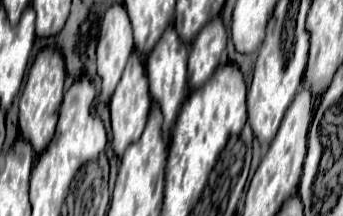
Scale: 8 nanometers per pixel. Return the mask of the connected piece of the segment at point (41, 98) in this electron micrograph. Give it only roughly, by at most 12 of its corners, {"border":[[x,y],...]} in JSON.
{"border":[[43,49],[19,101],[21,137],[43,153],[55,135],[65,63]]}

